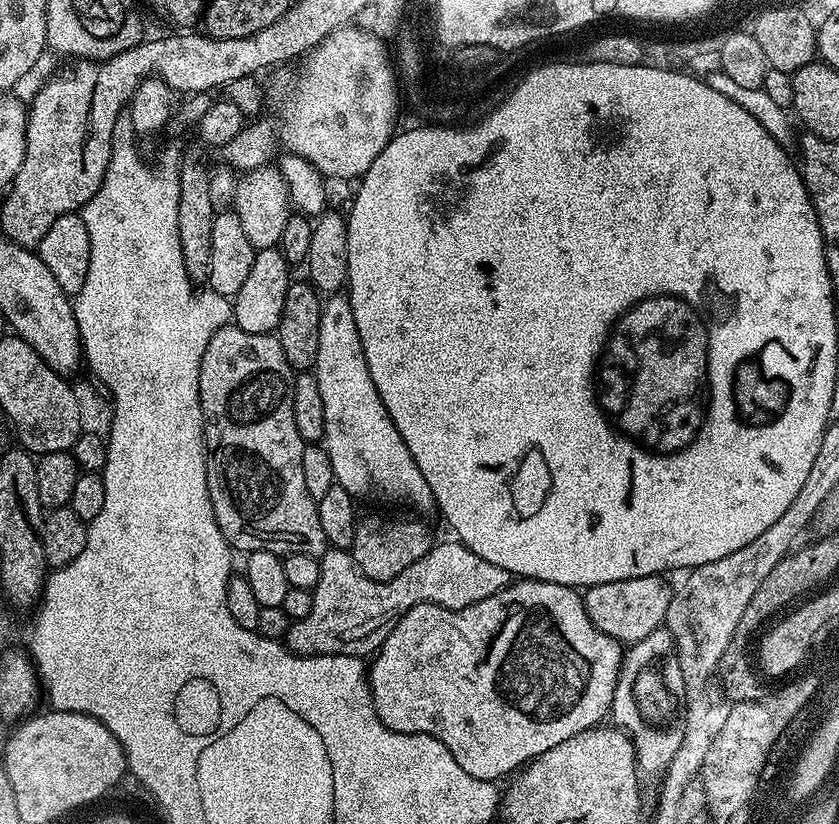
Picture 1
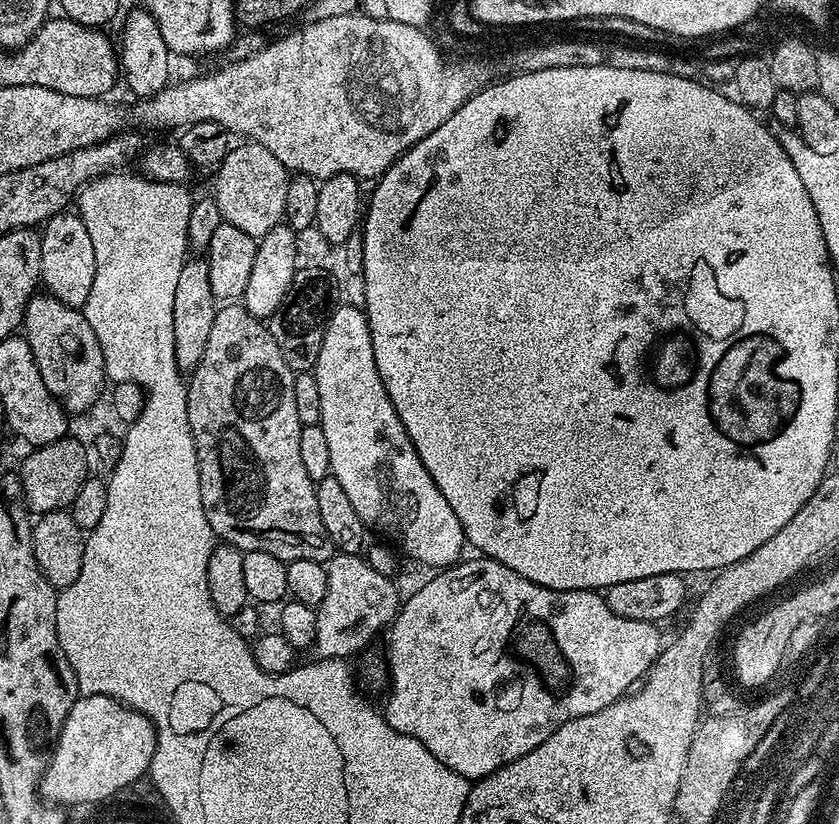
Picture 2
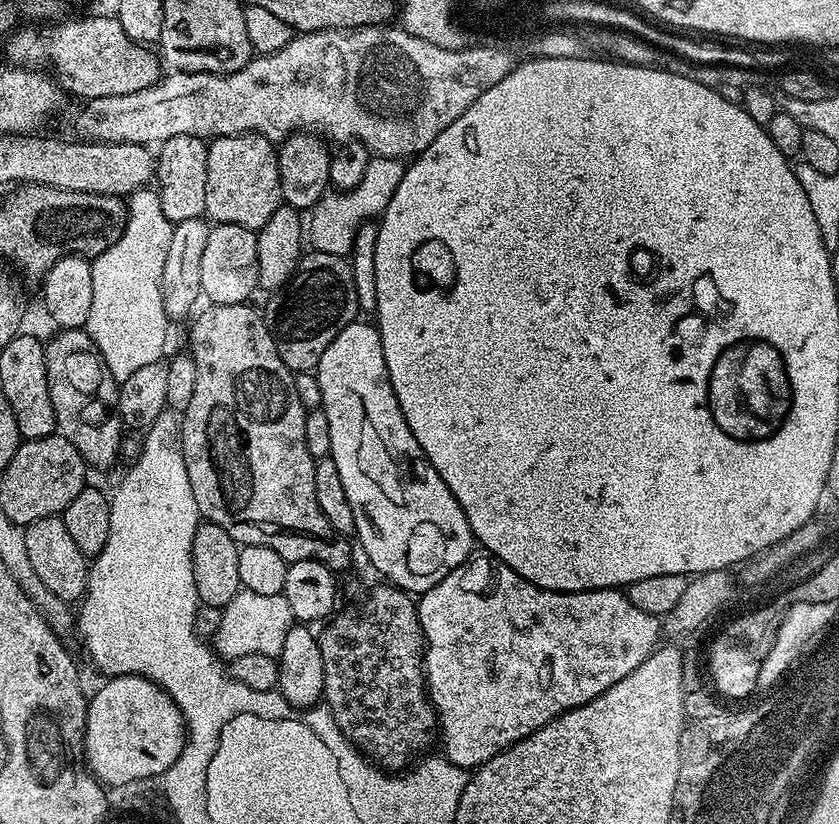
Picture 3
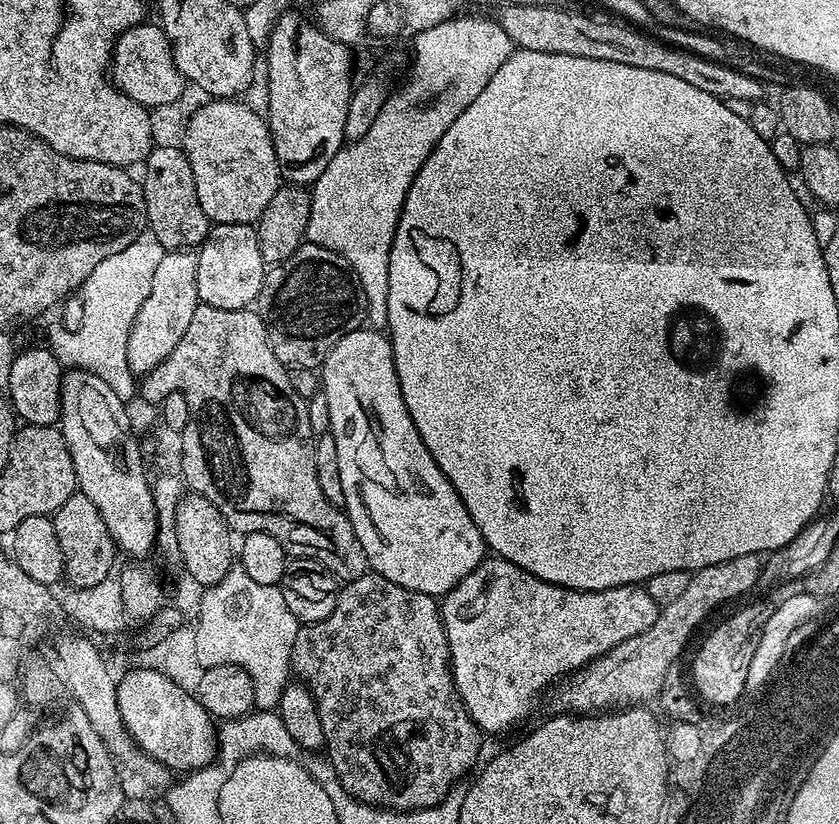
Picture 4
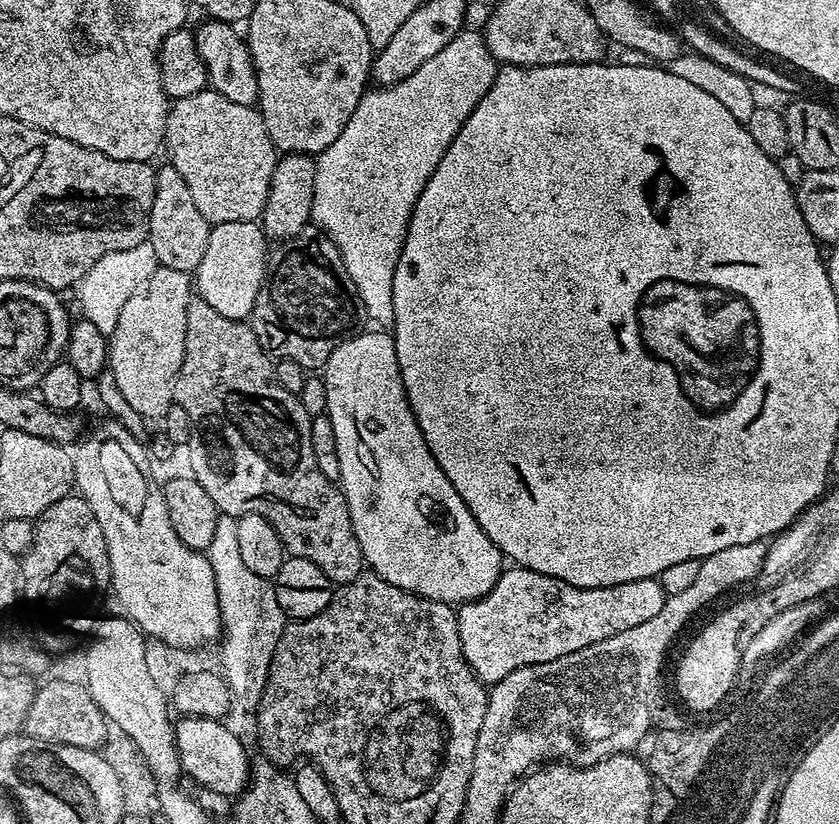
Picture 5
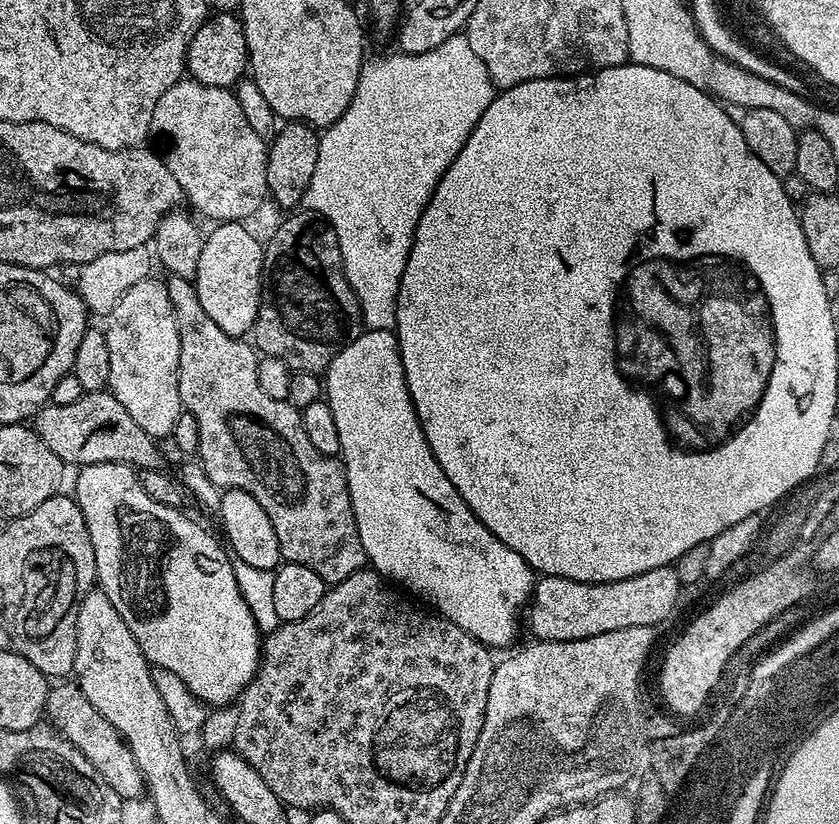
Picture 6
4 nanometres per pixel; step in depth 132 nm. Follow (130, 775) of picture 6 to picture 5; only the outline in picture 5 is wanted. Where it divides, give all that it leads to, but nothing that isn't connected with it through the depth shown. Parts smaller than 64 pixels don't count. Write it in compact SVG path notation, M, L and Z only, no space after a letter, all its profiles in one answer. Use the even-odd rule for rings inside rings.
M54 678L41 683L37 687L30 708L26 710L23 735L51 744L99 749L104 741L109 739L110 725L104 719L101 708L94 702L87 685L78 682Z

